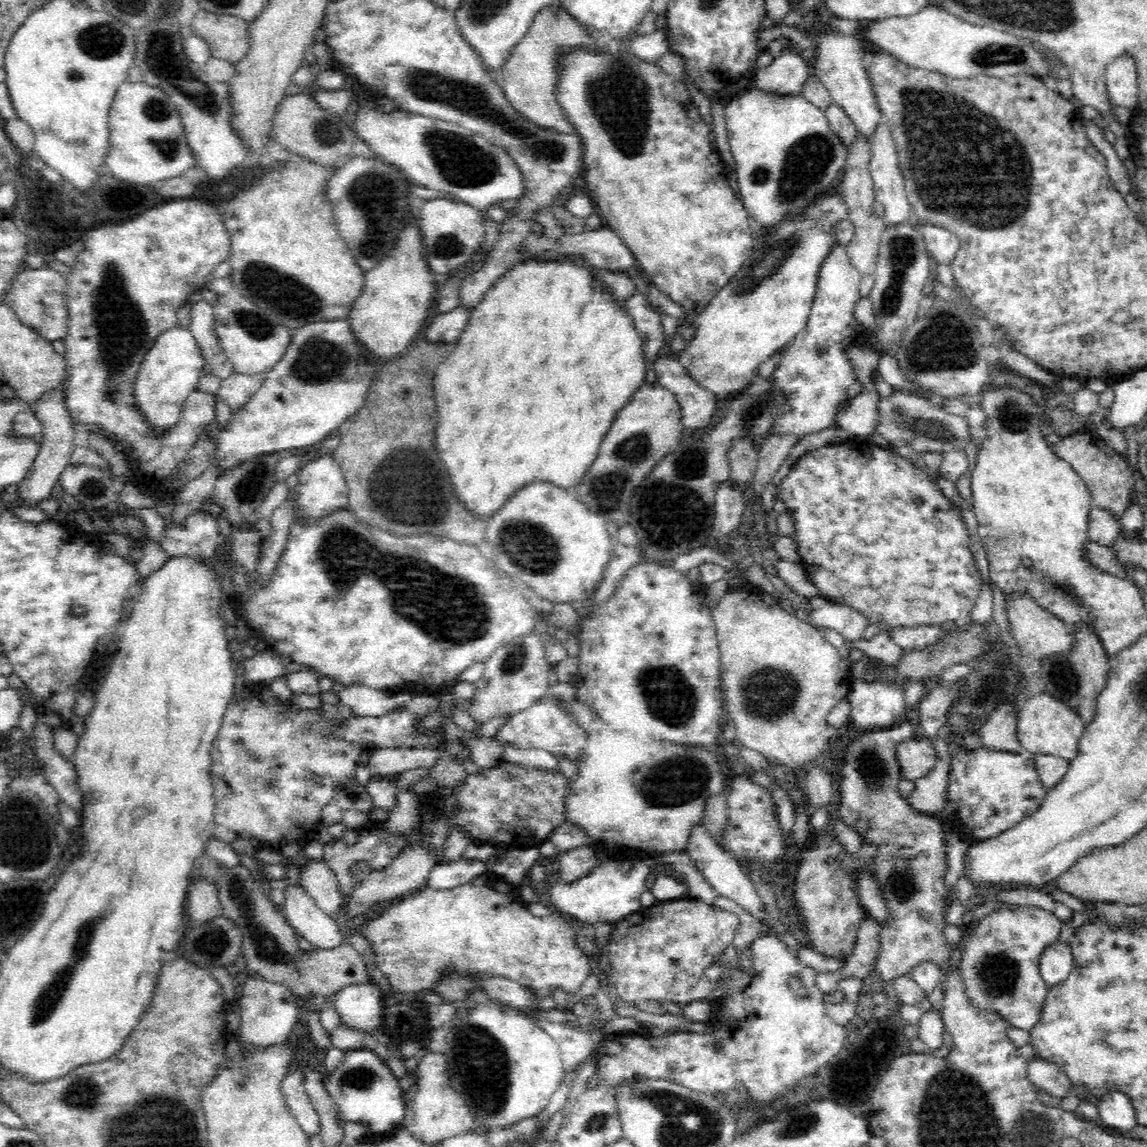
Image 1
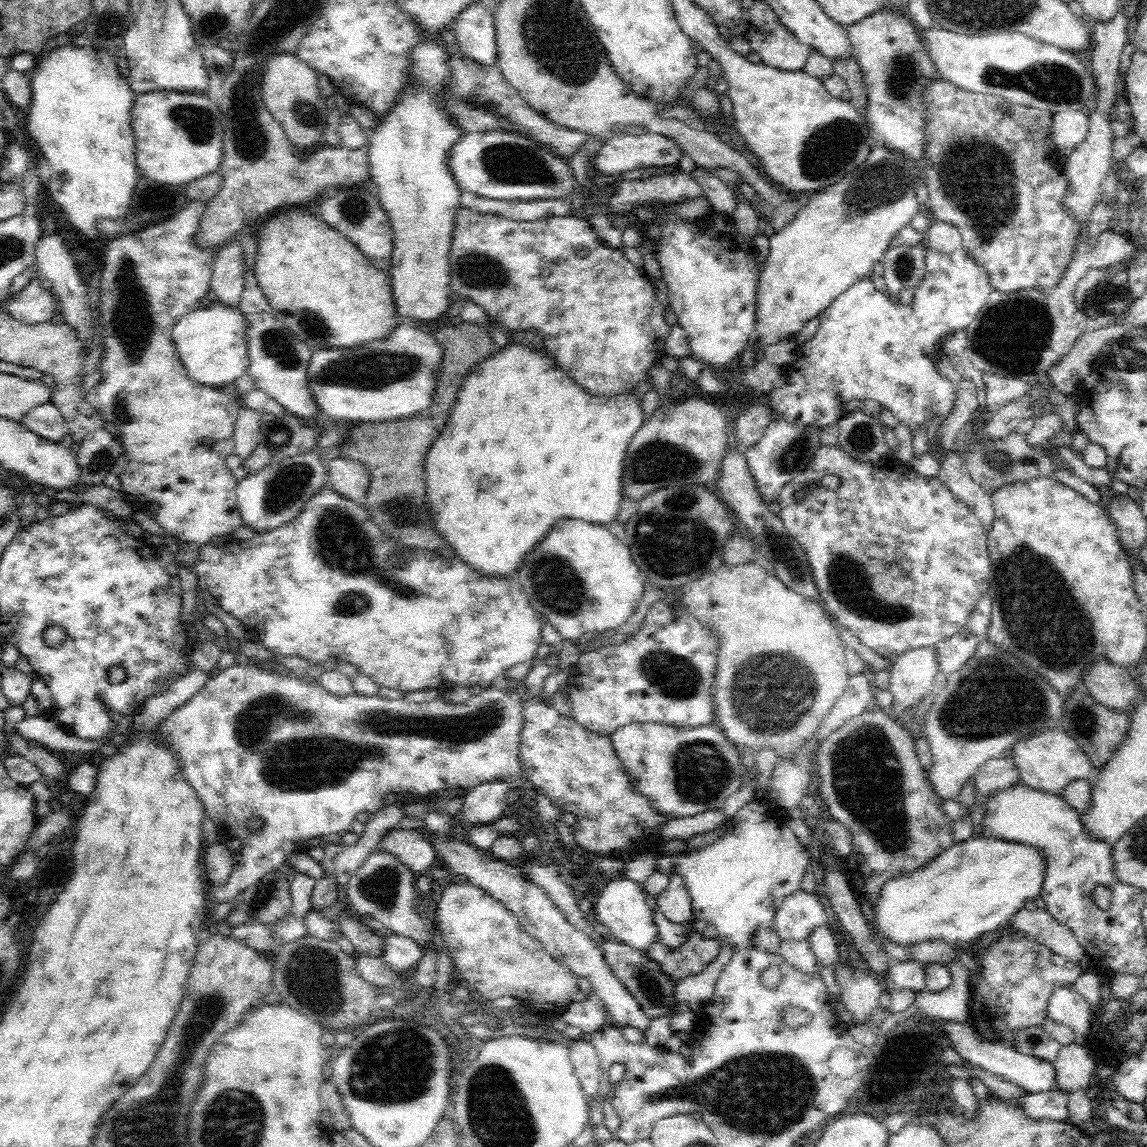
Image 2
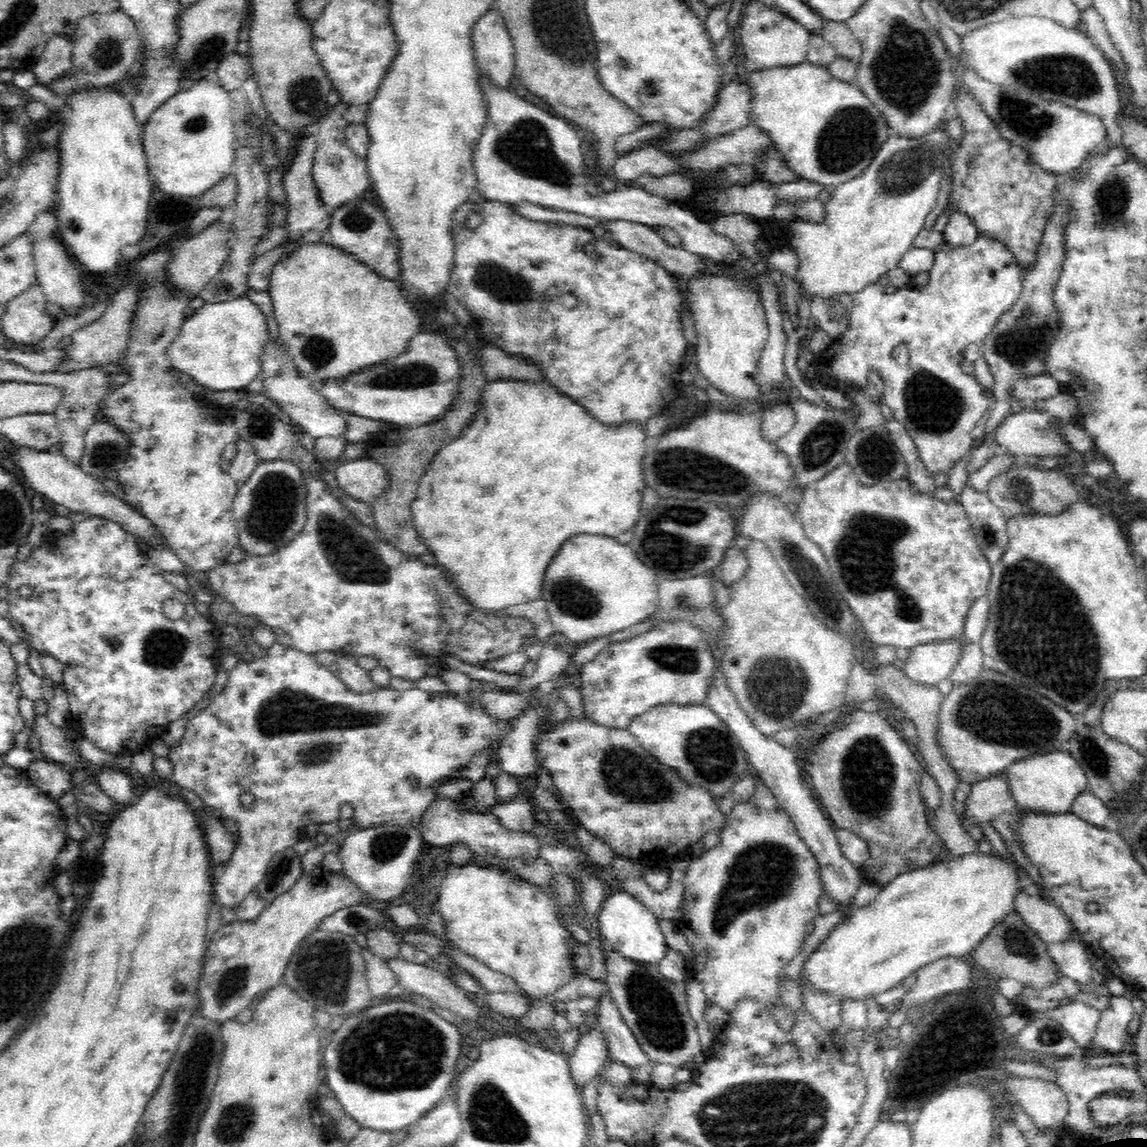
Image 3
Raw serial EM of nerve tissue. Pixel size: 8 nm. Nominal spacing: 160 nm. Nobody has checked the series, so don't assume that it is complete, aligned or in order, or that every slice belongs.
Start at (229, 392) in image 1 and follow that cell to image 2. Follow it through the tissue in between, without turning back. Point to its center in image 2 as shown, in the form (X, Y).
(248, 429)

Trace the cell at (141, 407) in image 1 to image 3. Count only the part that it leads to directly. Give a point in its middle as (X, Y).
(221, 344)

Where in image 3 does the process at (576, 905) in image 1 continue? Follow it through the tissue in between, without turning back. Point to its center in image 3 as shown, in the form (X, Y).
(627, 927)

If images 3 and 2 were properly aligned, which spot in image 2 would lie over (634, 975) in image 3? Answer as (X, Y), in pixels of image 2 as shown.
(641, 964)

